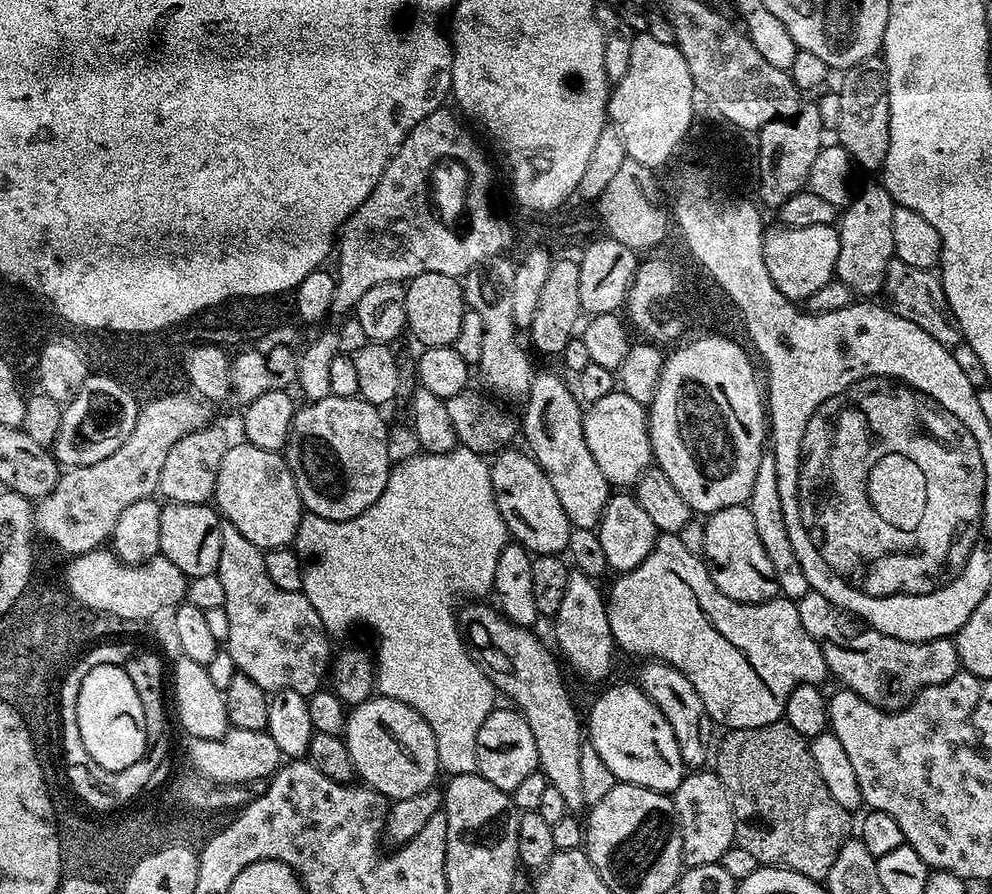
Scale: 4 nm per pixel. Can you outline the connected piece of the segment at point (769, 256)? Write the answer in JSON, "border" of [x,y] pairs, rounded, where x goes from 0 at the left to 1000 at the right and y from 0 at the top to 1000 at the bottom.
{"border":[[[840,252],[833,253],[808,253],[807,255],[791,255],[789,253],[775,254],[770,261],[770,274],[768,275],[768,289],[772,293],[772,306],[776,306],[776,315],[784,320],[784,324],[793,336],[810,338],[815,331],[821,329],[828,320],[833,320],[843,306],[845,293],[846,258]]]}

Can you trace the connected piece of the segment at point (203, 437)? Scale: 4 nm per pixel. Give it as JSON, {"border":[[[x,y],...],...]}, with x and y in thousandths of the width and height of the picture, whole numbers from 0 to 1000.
{"border":[[[214,478],[195,479],[188,487],[180,488],[175,499],[171,499],[171,508],[167,508],[167,517],[163,520],[159,547],[166,560],[174,564],[208,564],[217,556],[220,521],[224,521],[232,492],[226,489],[224,480]]]}

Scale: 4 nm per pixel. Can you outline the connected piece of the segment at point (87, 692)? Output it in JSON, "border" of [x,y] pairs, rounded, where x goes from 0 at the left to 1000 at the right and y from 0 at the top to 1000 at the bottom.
{"border":[[[101,744],[87,754],[79,772],[78,810],[84,845],[95,848],[106,865],[122,866],[140,855],[149,838],[142,782],[127,747],[117,751]]]}

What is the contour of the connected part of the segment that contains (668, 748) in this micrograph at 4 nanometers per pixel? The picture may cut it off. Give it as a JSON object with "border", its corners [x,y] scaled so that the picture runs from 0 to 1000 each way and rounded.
{"border":[[[640,764],[621,765],[598,785],[593,801],[591,796],[591,823],[624,876],[676,888],[690,874],[692,856],[683,843],[679,817],[667,803],[667,794]]]}

